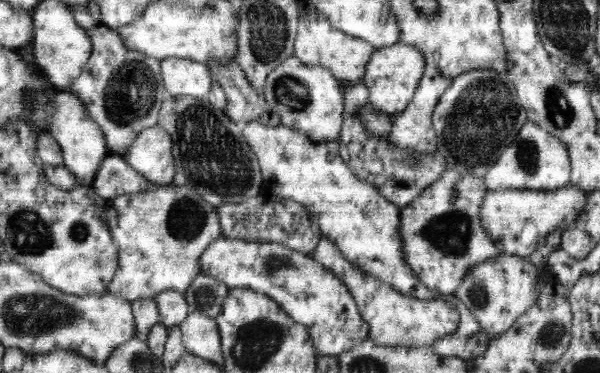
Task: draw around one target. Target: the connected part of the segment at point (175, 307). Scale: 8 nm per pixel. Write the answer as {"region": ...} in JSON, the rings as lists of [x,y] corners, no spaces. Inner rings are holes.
{"region":[[[173,289],[158,293],[155,302],[159,309],[159,321],[168,328],[179,326],[193,308],[193,305],[187,302],[185,292],[180,293]]]}

